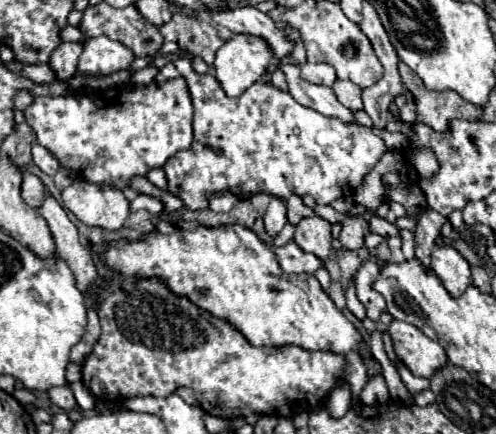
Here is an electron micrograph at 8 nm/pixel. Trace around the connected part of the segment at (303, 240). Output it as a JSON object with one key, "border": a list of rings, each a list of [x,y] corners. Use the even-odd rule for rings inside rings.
{"border":[[[312,215],[302,219],[296,225],[296,233],[294,233],[294,243],[306,251],[316,255],[320,261],[326,261],[332,249],[332,223],[328,223],[326,219],[322,219],[320,215]]]}

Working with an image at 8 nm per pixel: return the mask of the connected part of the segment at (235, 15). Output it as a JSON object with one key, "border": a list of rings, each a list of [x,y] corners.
{"border":[[[232,7],[232,9],[216,9],[210,11],[210,17],[222,25],[228,27],[232,33],[250,33],[262,37],[270,49],[274,49],[276,57],[284,57],[292,51],[292,43],[284,37],[284,33],[266,17],[266,13],[254,9],[254,7]]]}

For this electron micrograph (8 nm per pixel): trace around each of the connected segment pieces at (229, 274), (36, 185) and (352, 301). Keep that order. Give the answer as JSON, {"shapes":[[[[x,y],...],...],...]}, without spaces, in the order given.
{"shapes":[[[[230,225],[230,227],[200,227],[194,231],[178,229],[174,235],[164,233],[150,233],[142,241],[118,241],[104,247],[102,253],[108,267],[120,271],[126,277],[162,277],[170,289],[178,295],[186,295],[194,305],[212,313],[214,317],[222,317],[230,321],[252,345],[268,345],[268,347],[282,347],[282,345],[298,345],[306,351],[332,351],[338,355],[348,355],[350,351],[360,351],[364,345],[360,331],[348,321],[328,293],[320,287],[314,275],[300,273],[300,275],[286,275],[282,273],[276,257],[268,245],[264,245],[250,229]]],[[[24,171],[24,173],[22,173],[22,185],[20,185],[22,201],[24,201],[28,207],[36,209],[36,207],[42,203],[44,193],[46,193],[46,189],[44,189],[42,181],[40,181],[36,175]]],[[[351,280],[349,284],[349,309],[360,320],[366,317],[366,309],[357,298],[355,290],[355,280]]]]}

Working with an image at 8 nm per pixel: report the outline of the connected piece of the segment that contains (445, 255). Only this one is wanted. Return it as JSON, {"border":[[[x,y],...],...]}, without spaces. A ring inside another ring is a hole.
{"border":[[[438,243],[430,255],[430,267],[434,269],[434,273],[438,273],[446,289],[454,293],[454,297],[458,297],[458,293],[464,293],[472,283],[468,261],[452,245]]]}

